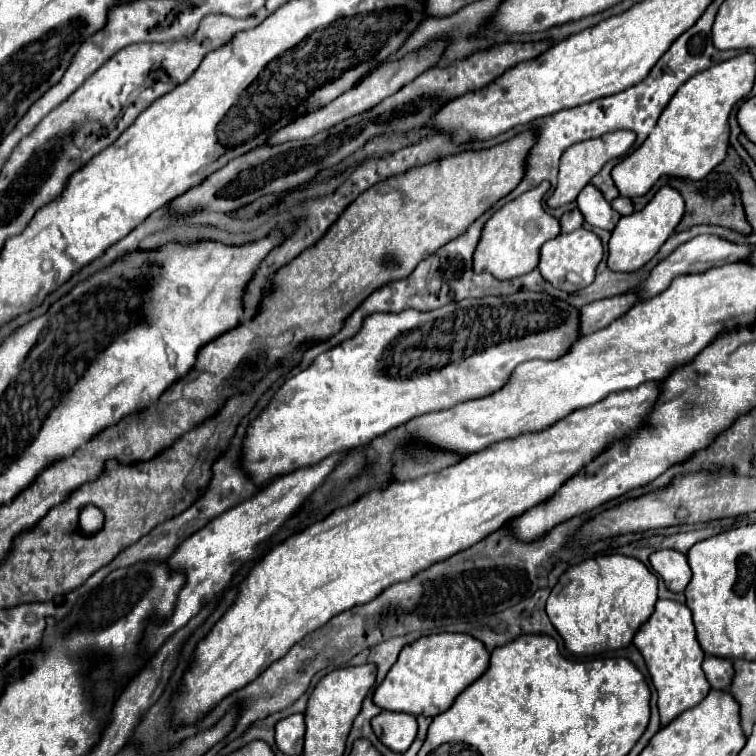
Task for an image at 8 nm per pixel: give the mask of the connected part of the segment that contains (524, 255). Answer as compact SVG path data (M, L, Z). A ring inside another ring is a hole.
M542 182L492 214L492 218L482 228L480 242L472 256L474 272L490 272L498 280L512 280L516 276L532 272L538 266L540 246L546 240L552 240L560 234L558 220L542 208L542 198L548 192L548 188L550 184Z

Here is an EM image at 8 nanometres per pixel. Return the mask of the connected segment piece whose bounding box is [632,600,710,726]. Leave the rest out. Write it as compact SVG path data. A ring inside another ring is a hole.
M658 600L654 614L646 624L640 626L632 642L644 656L652 684L658 692L658 712L662 726L670 724L684 710L694 708L710 692L710 684L706 682L706 676L700 668L704 652L696 640L692 612L684 604L674 600Z

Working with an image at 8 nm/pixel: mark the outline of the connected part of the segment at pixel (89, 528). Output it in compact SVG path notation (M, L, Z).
M96 506L80 508L80 526L86 534L94 534L94 530L100 530L102 522L104 522L104 514Z

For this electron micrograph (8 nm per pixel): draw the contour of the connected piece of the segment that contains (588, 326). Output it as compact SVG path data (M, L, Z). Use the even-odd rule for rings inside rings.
M620 294L620 296L604 298L604 300L582 306L580 308L580 330L578 330L580 336L586 336L586 334L606 328L612 320L626 314L636 302L638 302L638 296Z

